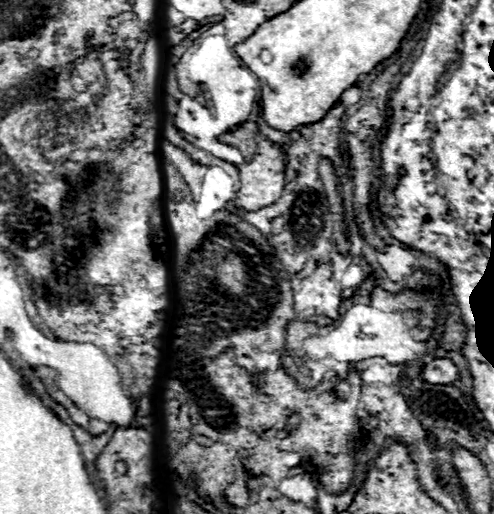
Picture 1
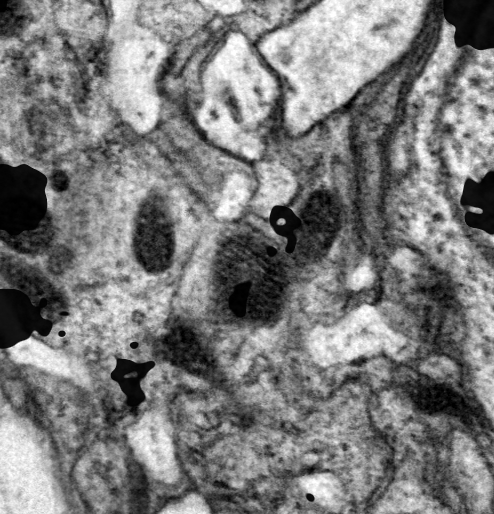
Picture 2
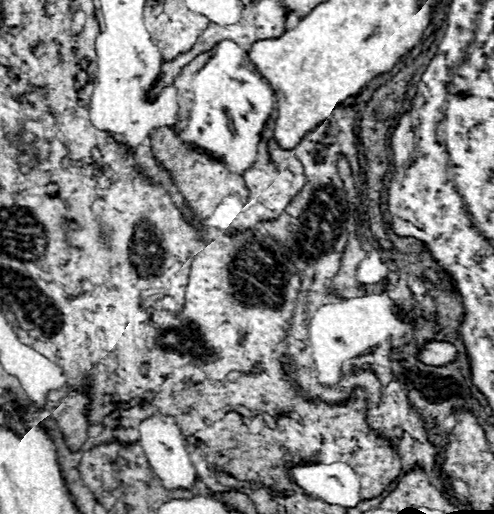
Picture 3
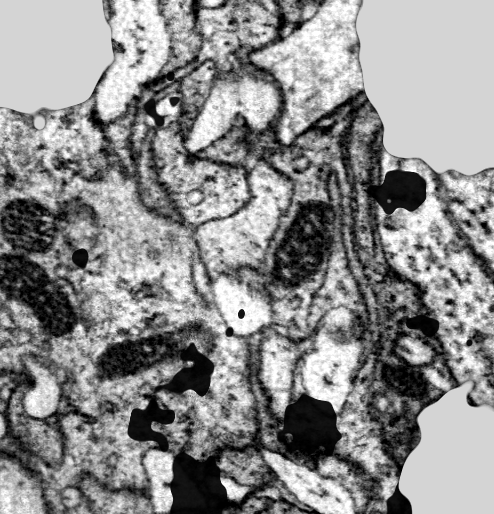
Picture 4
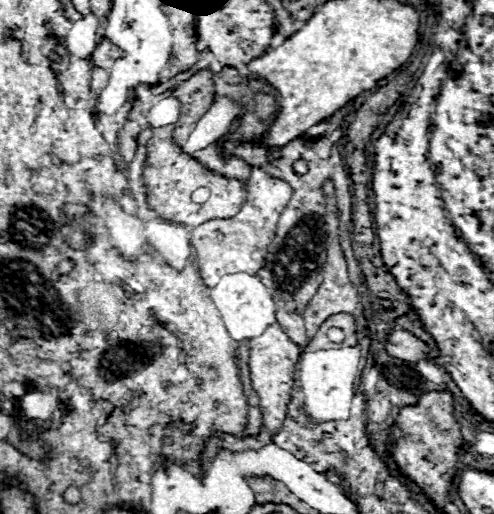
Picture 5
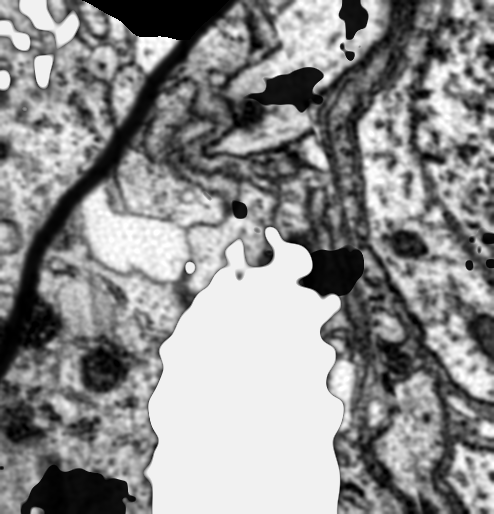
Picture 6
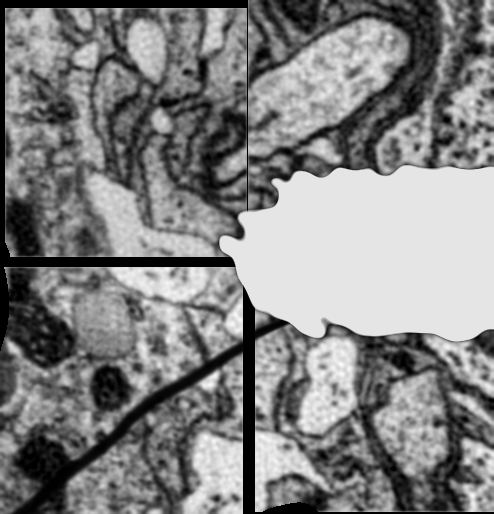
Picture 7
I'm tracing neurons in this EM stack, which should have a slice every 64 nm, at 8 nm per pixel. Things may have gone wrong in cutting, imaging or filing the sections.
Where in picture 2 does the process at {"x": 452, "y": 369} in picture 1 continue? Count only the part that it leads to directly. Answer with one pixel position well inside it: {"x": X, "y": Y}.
{"x": 439, "y": 366}

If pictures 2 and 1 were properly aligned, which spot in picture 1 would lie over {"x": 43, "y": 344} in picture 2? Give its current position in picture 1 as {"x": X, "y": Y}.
{"x": 56, "y": 343}

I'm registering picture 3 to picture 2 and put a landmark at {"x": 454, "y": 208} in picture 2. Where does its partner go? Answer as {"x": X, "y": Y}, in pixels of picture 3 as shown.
{"x": 462, "y": 199}

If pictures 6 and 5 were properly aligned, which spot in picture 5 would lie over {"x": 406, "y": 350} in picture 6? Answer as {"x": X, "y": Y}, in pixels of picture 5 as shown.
{"x": 414, "y": 365}

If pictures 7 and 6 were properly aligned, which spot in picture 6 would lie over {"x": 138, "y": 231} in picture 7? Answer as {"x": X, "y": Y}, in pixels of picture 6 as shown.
{"x": 108, "y": 213}

